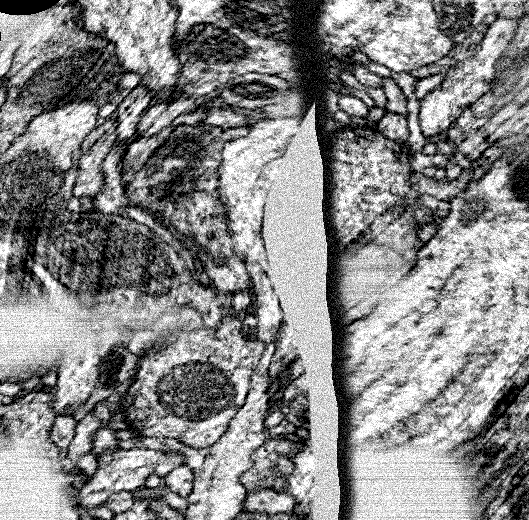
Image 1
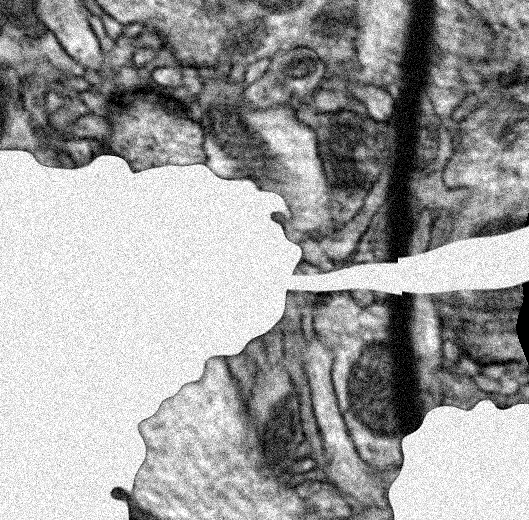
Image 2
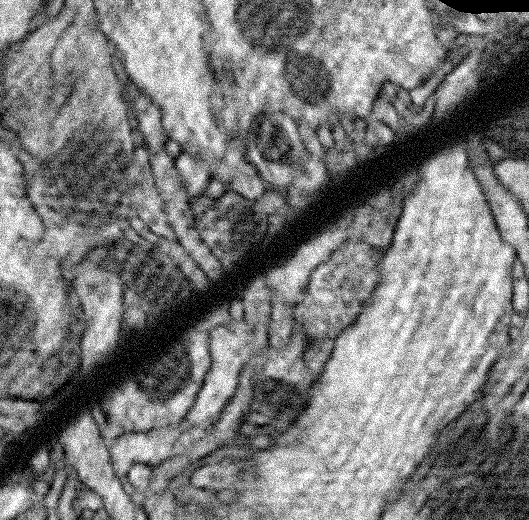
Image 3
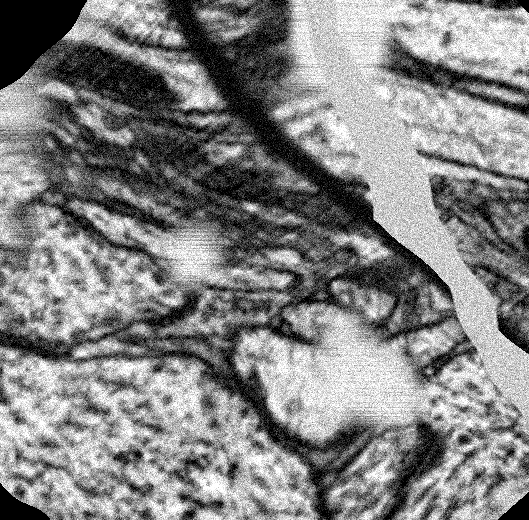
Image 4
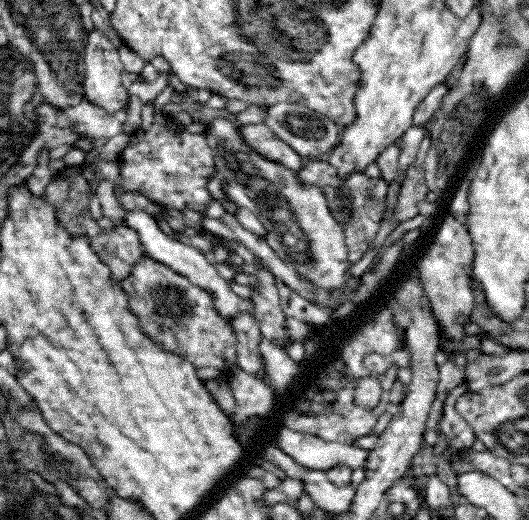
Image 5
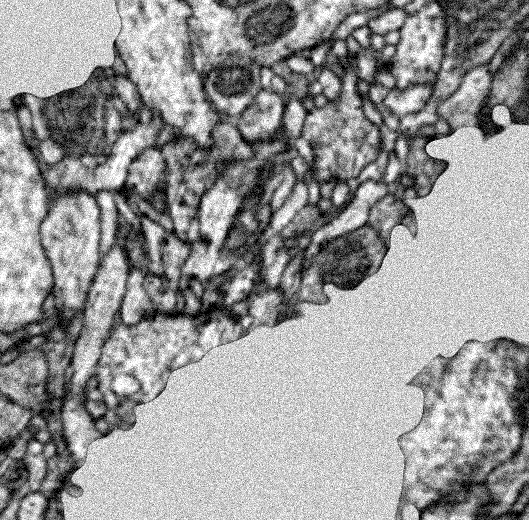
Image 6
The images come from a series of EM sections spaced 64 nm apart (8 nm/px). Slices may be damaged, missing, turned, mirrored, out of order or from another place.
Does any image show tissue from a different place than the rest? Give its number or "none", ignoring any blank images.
4

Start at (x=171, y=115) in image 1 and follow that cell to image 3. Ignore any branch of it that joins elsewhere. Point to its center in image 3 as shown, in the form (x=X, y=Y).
(x=195, y=174)

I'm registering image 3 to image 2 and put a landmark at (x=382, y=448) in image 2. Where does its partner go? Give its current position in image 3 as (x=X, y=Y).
(x=157, y=412)

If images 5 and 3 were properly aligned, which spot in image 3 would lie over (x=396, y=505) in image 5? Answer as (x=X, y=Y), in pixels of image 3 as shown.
(x=89, y=513)

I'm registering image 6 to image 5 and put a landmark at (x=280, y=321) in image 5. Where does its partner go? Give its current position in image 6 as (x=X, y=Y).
(x=258, y=294)

